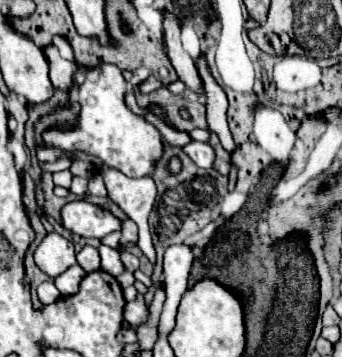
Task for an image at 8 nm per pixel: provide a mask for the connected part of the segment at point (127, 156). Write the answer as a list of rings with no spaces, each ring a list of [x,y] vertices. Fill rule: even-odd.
[[[102,64],[100,68],[88,70],[88,78],[80,86],[80,126],[72,132],[48,130],[44,140],[52,146],[64,150],[82,150],[88,154],[98,154],[110,168],[116,168],[132,178],[148,176],[154,168],[154,162],[162,156],[162,136],[160,132],[148,124],[142,116],[134,114],[126,102],[128,84],[114,64]]]

